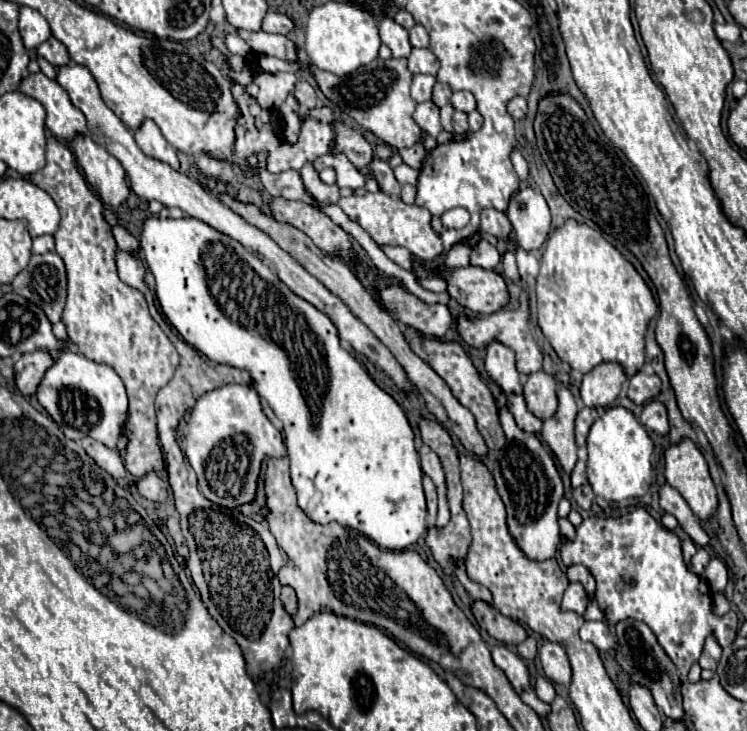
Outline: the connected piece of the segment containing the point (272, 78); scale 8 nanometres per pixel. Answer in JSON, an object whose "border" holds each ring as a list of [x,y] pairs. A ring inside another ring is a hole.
{"border":[[[230,70],[227,77],[244,86],[250,83],[258,84],[260,92],[256,96],[256,102],[266,110],[278,110],[284,104],[286,96],[292,94],[294,84],[298,82],[298,76],[288,72],[268,74],[268,72],[253,73],[251,70],[243,72]]]}

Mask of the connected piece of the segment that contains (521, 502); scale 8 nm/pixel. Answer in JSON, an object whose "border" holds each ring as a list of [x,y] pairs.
{"border":[[[508,408],[500,412],[500,422],[506,436],[506,444],[496,454],[492,474],[496,480],[496,488],[506,504],[510,534],[514,536],[516,544],[526,552],[528,558],[532,560],[554,558],[558,544],[562,540],[558,514],[556,514],[558,504],[564,496],[562,478],[544,444],[536,438],[536,434],[528,434],[520,430]]]}

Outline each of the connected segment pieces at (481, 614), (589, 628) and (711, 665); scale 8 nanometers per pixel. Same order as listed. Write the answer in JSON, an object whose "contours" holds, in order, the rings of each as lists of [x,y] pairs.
{"contours":[[[[474,602],[472,606],[472,614],[478,620],[480,628],[484,628],[490,636],[494,636],[500,642],[510,644],[520,644],[526,640],[526,630],[522,624],[518,624],[512,618],[506,618],[504,614],[500,614],[494,606],[486,604],[486,602]]],[[[584,622],[580,628],[580,638],[592,642],[600,652],[614,648],[616,636],[610,632],[606,622]]],[[[708,638],[704,650],[702,650],[702,656],[700,656],[700,668],[702,670],[716,670],[718,666],[718,660],[720,660],[720,654],[722,654],[722,648],[716,646],[716,638]]]]}

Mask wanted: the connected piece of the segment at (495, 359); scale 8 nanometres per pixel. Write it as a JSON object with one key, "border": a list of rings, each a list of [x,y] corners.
{"border":[[[492,342],[492,346],[488,346],[488,350],[486,350],[486,372],[488,372],[490,380],[504,394],[520,394],[522,392],[514,354],[506,346],[500,346],[500,342]]]}

